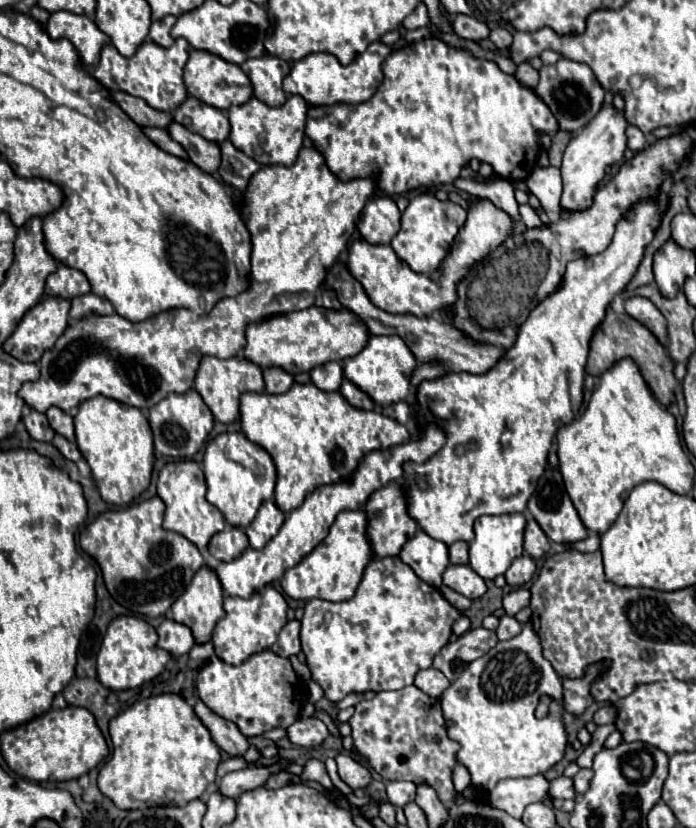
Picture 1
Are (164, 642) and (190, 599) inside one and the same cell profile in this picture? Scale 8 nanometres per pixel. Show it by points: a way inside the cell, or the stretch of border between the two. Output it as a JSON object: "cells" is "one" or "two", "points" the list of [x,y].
{"cells":"two","points":[[170,615],[173,620],[181,622],[181,624],[185,624],[185,626],[191,629],[196,643]]}

